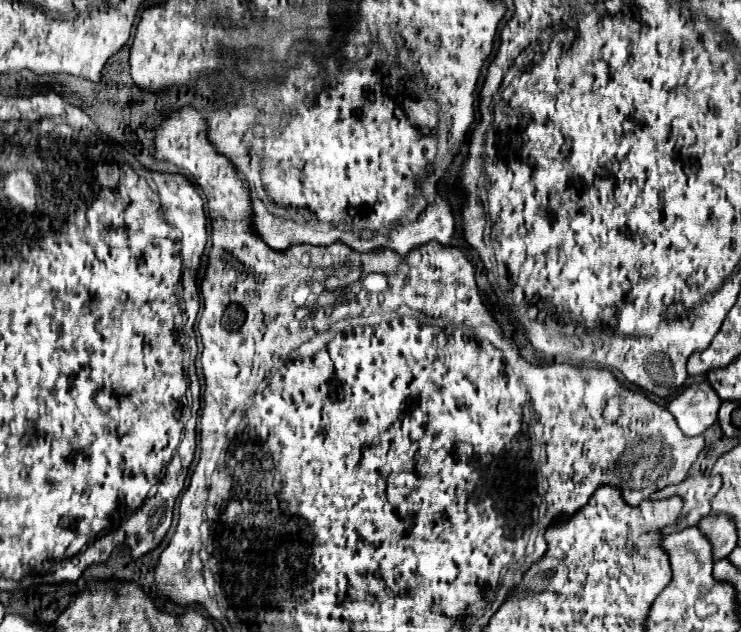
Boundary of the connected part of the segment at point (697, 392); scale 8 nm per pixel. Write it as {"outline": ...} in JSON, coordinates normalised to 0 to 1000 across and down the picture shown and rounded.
{"outline":[[[947,603],[945,609],[931,609],[928,616],[923,616],[915,628],[899,638],[899,647],[912,663],[920,685],[926,691],[937,691],[947,688],[955,676],[966,669],[966,650],[972,638],[974,634],[966,631],[961,612]]]}

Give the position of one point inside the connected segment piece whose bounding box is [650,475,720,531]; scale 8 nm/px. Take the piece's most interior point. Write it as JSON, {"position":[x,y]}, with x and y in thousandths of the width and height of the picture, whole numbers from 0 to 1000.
{"position":[939,778]}

